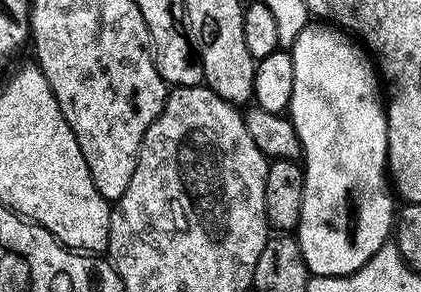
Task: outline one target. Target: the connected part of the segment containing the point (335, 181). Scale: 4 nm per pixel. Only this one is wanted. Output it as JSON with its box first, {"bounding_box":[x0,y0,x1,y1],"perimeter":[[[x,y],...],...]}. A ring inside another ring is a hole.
{"bounding_box":[287,21,395,276],"perimeter":[[[321,21],[306,23],[291,50],[295,89],[291,93],[287,115],[293,120],[293,128],[301,142],[305,168],[303,213],[295,232],[297,244],[310,276],[353,275],[371,261],[395,227],[394,196],[387,178],[387,107],[379,86],[379,75],[374,60],[360,42],[354,41],[344,30]]]}

